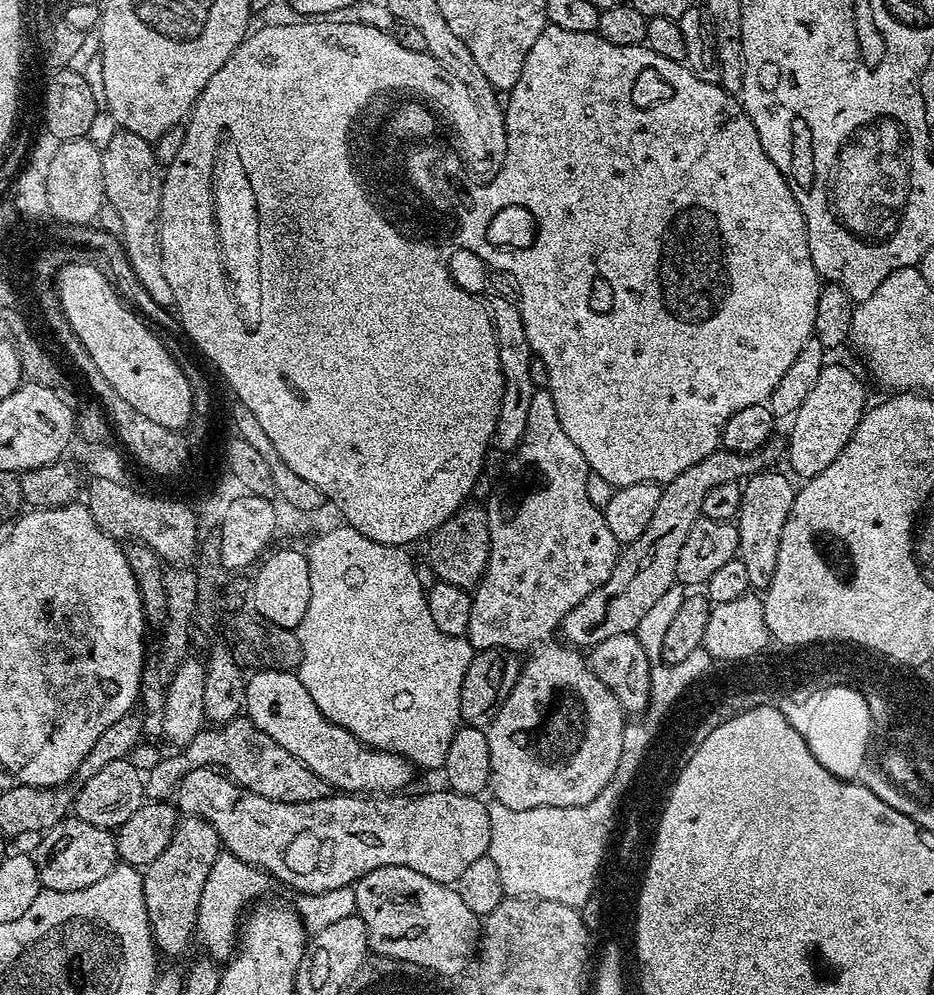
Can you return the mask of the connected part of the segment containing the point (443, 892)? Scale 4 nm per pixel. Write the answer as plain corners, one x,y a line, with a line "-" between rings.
380,867
353,887
356,912
366,922
368,943
379,957
392,958
451,978
461,975
474,958
480,920
451,885
434,882
409,867

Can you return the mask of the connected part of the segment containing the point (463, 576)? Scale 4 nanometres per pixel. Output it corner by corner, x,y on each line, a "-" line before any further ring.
467,503
436,529
429,540
426,562
434,570
437,579
450,582
459,588
473,589
484,576
489,560
489,524
485,507

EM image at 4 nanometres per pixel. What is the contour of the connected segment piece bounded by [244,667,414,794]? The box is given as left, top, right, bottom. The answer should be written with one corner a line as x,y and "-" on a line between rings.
261,667
259,671
254,673
253,676
251,673
247,677
248,689
244,699
246,716
258,730
268,734
283,749
288,750
294,758
300,759
314,774
324,779
333,789
339,790
341,793
396,794
407,789
404,787
411,782
412,772
414,772
414,766
407,758
393,752
369,748
358,738
354,738
354,734
350,734
350,730
332,724
322,714
322,710
318,710
318,706
314,704
314,698
310,698
306,686
301,682
295,671
280,672
277,668
266,667

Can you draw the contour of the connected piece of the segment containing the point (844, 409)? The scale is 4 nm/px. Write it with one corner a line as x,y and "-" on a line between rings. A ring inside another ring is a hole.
825,363
822,374
818,374
816,385
798,406
795,416
791,417
792,429
788,432
786,460
800,478
817,476
842,454
846,442
854,434
858,422
864,416
864,384
848,368
840,364

